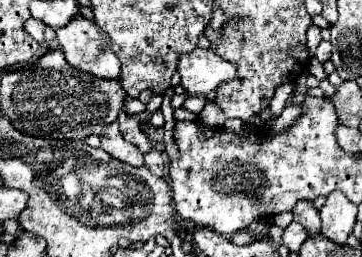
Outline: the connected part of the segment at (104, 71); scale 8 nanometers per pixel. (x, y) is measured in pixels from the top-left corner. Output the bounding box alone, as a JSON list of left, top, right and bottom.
[55,16,119,80]

